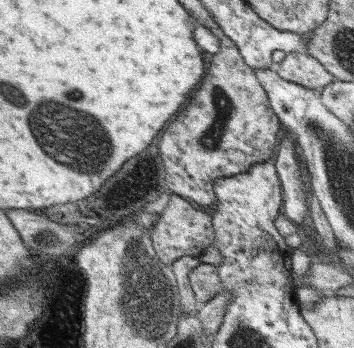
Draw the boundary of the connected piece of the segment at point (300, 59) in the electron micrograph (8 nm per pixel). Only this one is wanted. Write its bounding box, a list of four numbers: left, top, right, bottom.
[274,52,337,90]

